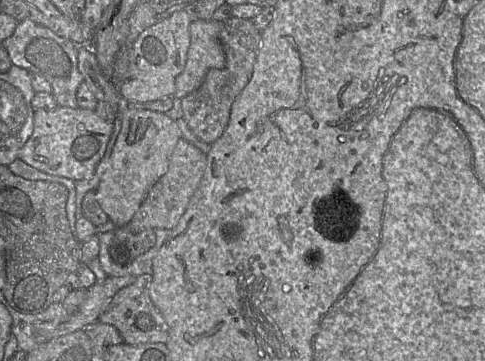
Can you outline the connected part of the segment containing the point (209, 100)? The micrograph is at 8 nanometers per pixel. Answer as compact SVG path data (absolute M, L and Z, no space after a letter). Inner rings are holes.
M231 16L223 21L219 41L226 58L225 66L210 69L202 84L181 99L182 118L192 133L207 144L212 144L224 133L230 120L232 105L252 76L261 44L261 32L251 20Z

